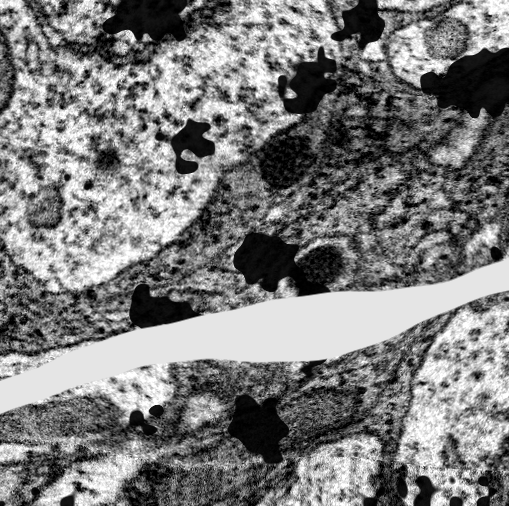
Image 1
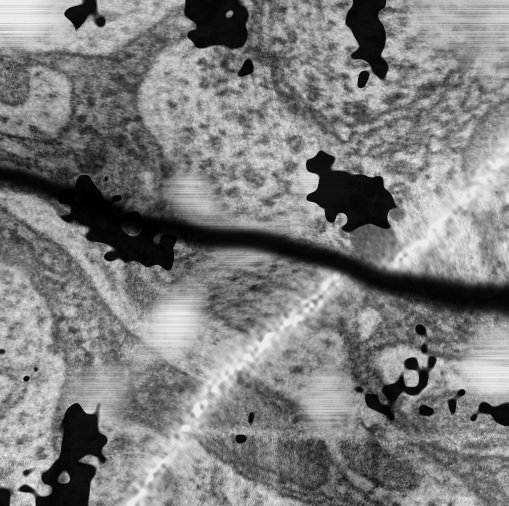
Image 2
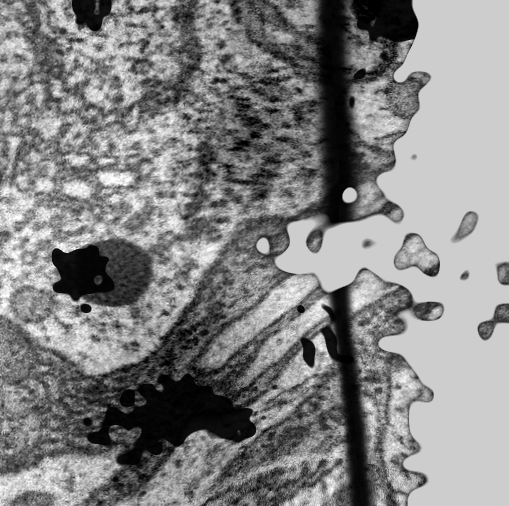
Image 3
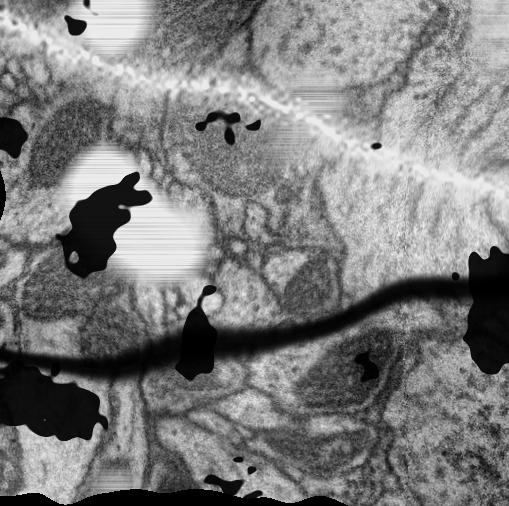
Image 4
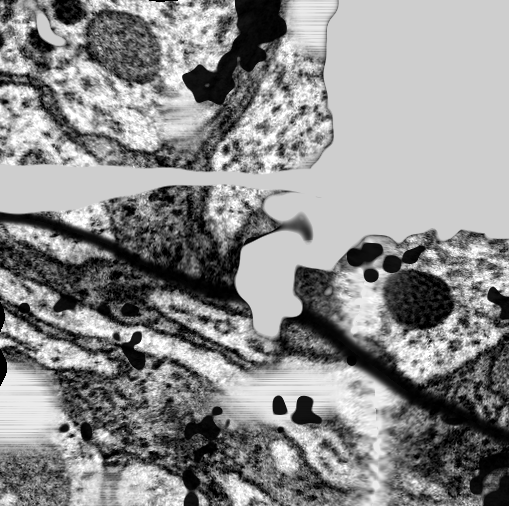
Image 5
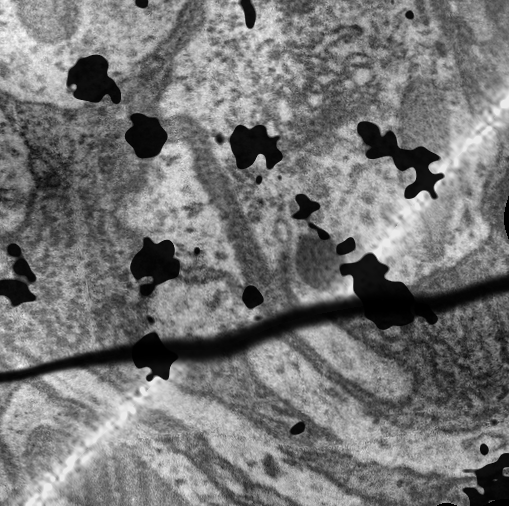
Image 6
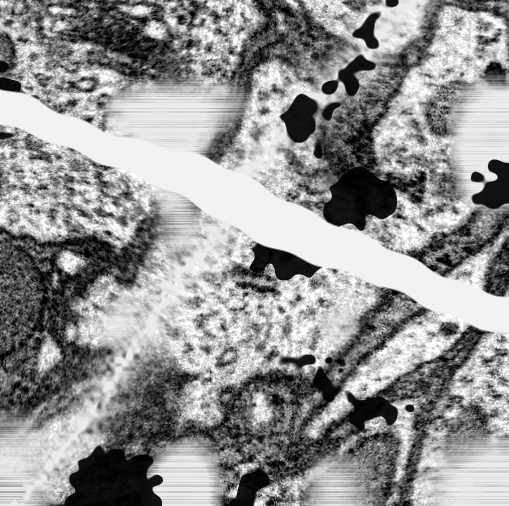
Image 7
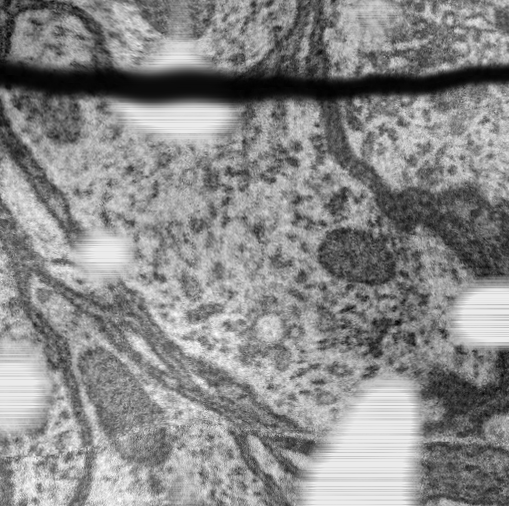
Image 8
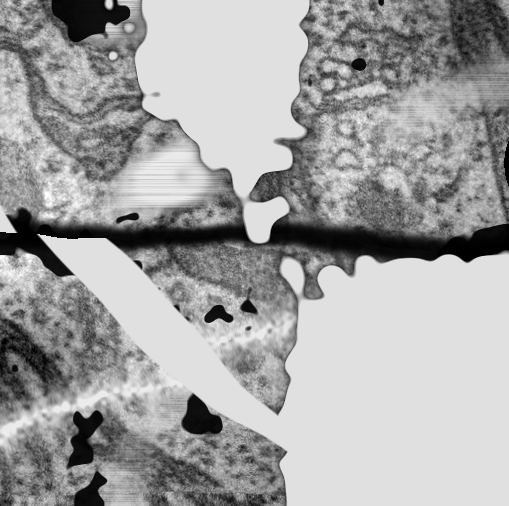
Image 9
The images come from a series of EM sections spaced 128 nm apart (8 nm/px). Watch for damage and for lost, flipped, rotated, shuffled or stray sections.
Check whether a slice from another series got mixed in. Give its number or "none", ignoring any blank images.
4

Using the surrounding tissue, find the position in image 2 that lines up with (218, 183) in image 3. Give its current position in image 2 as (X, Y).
(283, 177)

